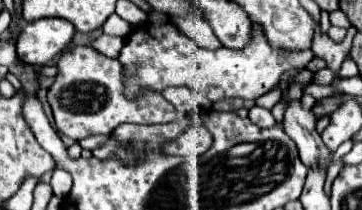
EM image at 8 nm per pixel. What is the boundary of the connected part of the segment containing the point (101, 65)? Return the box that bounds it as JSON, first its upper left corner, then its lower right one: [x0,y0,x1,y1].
[48,47,176,141]

